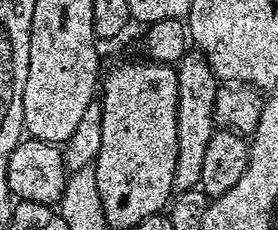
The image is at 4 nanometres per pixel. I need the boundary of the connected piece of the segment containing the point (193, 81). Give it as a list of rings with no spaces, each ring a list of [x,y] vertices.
[[[190,50],[176,64],[179,101],[177,102],[177,132],[179,133],[179,157],[175,169],[174,188],[186,191],[201,182],[203,157],[207,157],[207,145],[215,130],[213,106],[216,103],[219,80],[201,51]]]

